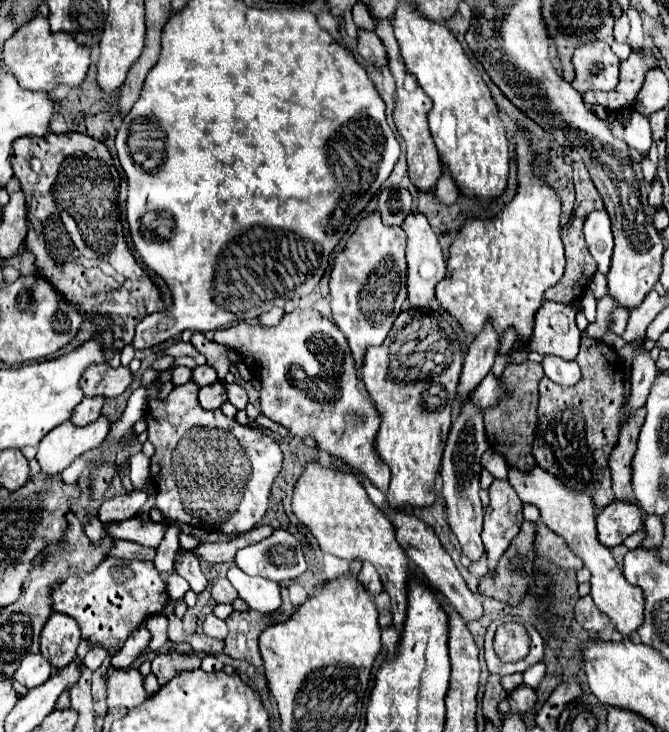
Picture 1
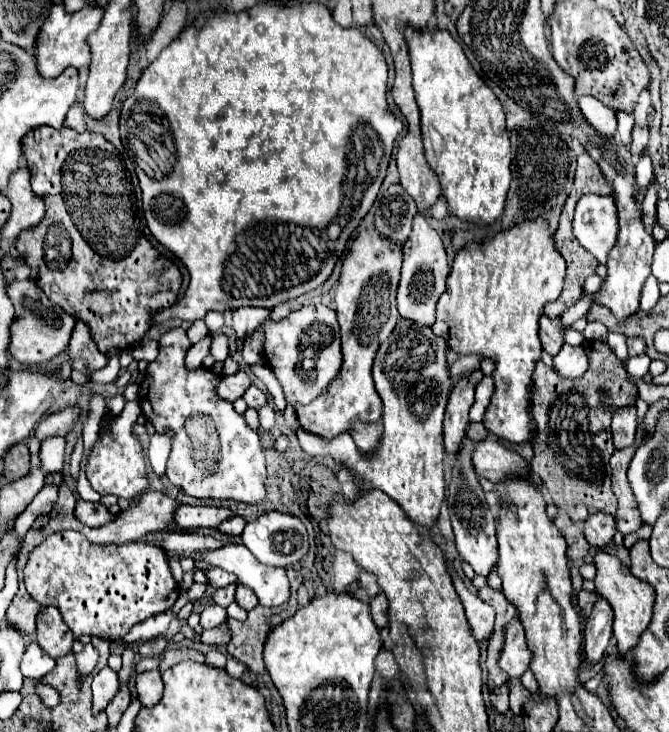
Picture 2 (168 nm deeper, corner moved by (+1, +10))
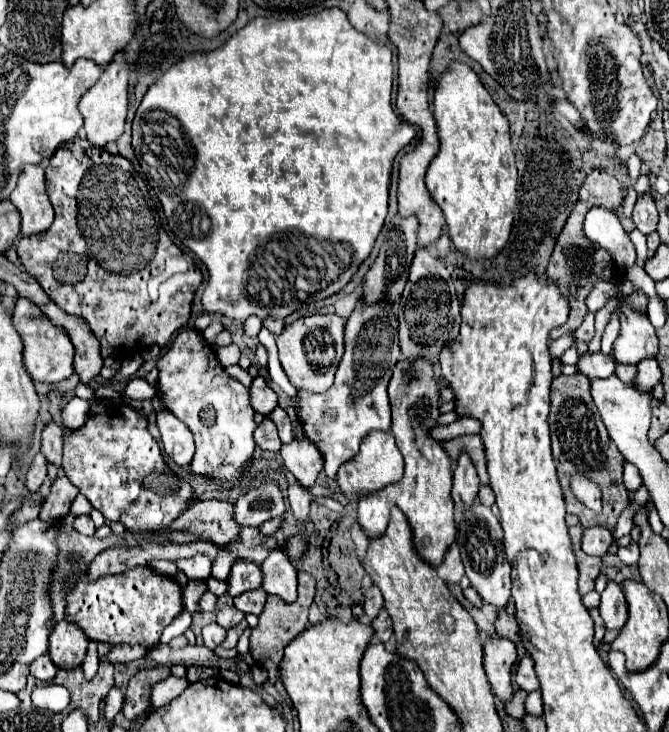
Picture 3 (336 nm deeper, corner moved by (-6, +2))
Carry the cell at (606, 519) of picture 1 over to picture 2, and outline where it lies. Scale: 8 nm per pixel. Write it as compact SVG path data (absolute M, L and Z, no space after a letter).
M593 514L589 520L585 520L583 534L593 548L603 548L611 542L615 530L615 518L611 514Z

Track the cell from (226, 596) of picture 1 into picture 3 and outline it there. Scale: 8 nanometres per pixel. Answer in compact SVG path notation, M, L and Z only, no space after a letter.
M222 606L222 608L218 608L218 614L216 616L218 616L216 622L220 626L224 626L226 630L232 628L232 626L236 626L236 624L240 624L244 620L244 612L236 610L234 606Z

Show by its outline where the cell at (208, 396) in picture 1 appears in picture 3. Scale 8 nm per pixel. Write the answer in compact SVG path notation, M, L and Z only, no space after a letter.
M262 376L252 380L248 394L250 394L250 406L260 414L268 414L268 410L274 410L276 404L278 404L274 390L264 382Z

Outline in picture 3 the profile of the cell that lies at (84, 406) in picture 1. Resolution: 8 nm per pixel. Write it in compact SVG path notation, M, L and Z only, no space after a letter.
M54 422L46 424L46 428L42 432L42 450L40 452L46 456L48 462L52 462L58 468L62 464L62 444L64 444L62 428Z

